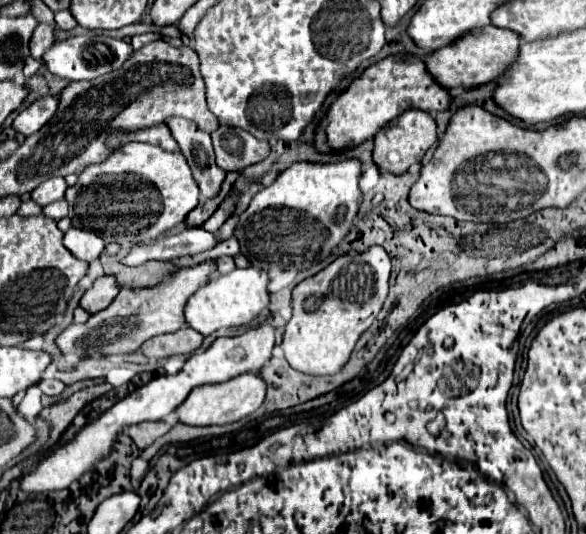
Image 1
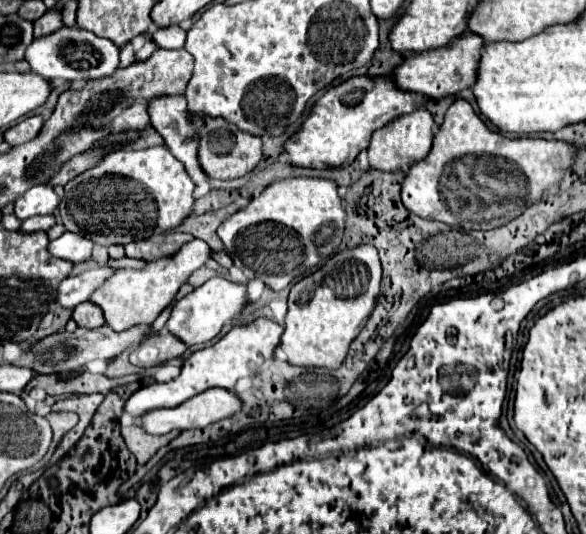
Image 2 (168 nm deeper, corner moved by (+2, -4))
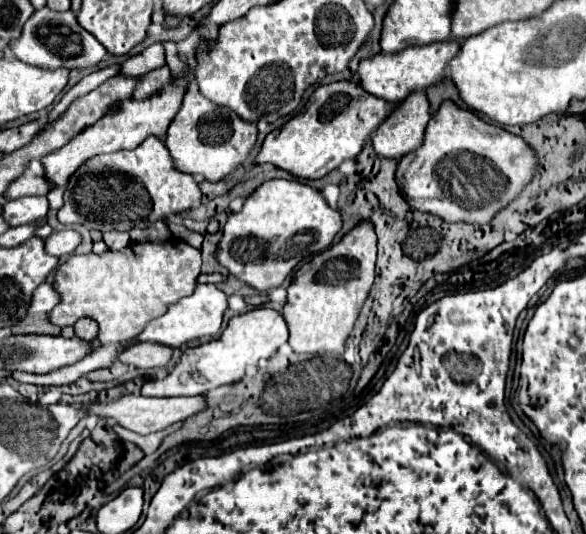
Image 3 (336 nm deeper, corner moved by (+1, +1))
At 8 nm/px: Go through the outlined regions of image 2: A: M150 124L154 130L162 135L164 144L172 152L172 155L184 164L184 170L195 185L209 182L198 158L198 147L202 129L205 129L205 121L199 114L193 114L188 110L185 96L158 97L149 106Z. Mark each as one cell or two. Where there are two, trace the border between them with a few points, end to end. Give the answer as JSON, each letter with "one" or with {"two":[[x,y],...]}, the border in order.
{"A":"one"}

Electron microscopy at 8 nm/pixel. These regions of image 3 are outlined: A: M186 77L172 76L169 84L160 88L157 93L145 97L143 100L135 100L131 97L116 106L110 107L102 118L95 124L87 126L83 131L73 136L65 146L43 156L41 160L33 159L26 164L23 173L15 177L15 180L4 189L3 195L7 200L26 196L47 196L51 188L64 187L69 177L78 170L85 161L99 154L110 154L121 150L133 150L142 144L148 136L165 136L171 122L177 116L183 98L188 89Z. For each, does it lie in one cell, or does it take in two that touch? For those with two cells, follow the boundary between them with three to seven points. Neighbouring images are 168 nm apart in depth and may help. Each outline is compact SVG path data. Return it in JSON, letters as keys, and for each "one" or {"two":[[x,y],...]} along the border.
{"A":{"two":[[40,160],[44,177],[52,187]]}}

